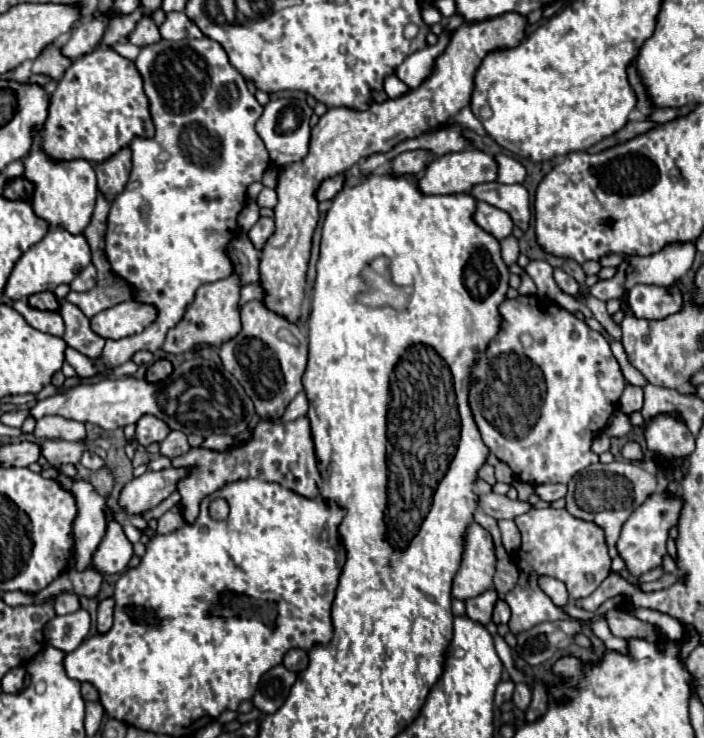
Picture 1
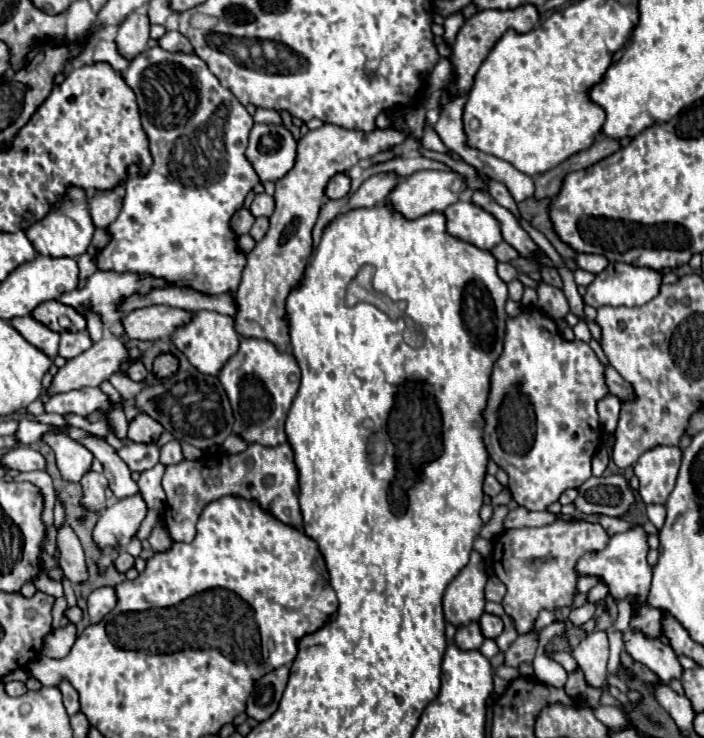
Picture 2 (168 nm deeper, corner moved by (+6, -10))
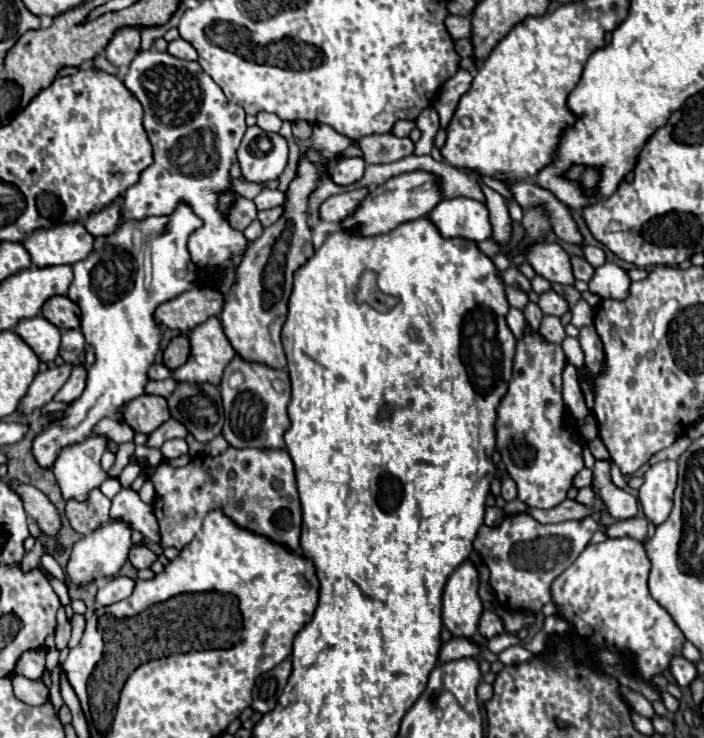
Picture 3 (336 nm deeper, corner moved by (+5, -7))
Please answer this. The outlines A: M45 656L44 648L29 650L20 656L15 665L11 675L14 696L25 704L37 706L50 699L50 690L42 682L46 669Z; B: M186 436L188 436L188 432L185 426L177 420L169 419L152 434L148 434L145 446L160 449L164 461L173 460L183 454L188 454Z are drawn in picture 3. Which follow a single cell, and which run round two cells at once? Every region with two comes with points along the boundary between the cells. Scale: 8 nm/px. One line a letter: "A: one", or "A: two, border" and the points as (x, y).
A: two, border (13, 674), (16, 673), (41, 681)
B: two, border (184, 439), (182, 437), (172, 437), (167, 439), (160, 448)

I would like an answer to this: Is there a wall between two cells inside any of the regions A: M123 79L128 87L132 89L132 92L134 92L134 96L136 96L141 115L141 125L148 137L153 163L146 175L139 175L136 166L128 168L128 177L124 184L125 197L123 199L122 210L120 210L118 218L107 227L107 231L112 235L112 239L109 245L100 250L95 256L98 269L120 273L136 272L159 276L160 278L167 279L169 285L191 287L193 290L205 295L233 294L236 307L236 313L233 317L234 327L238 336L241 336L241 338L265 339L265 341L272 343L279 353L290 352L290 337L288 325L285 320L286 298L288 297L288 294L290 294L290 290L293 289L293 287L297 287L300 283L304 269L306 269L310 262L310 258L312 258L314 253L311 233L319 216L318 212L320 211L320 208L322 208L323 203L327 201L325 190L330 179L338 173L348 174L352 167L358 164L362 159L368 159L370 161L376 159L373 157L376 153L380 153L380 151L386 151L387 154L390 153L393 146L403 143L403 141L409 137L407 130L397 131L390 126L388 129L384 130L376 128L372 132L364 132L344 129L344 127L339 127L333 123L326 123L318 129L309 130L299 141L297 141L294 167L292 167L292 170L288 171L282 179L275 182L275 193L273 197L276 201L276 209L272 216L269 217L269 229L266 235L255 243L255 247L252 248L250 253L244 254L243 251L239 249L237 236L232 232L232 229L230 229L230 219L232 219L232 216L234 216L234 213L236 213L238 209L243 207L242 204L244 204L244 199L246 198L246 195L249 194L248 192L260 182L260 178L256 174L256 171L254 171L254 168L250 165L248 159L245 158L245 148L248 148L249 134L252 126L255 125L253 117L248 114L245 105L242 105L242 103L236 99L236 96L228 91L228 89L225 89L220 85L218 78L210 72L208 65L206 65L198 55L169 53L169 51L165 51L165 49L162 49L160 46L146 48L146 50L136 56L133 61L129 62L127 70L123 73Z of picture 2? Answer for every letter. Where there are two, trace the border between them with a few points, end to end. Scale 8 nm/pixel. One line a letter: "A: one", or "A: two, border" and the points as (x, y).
A: two, border (247, 254), (239, 284), (234, 294)

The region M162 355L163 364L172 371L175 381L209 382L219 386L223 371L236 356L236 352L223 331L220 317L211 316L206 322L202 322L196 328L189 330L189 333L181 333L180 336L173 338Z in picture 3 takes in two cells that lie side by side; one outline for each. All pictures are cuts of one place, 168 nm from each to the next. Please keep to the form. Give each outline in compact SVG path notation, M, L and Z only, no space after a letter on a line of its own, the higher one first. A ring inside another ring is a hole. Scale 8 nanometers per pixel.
M211 316L188 333L190 353L183 366L172 371L178 382L213 383L219 386L225 368L236 356L223 331L221 319Z
M188 333L173 338L163 351L163 364L168 370L175 371L187 362L190 353Z

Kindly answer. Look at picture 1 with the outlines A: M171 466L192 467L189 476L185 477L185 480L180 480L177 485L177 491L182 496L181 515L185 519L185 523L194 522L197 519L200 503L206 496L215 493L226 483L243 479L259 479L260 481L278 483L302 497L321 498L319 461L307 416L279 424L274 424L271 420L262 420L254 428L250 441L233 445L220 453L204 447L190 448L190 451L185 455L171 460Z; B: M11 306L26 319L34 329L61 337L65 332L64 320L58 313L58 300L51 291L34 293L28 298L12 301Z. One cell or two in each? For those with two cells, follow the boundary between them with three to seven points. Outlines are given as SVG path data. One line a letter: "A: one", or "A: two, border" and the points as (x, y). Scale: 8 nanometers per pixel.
A: one
B: two, border (27, 298), (27, 302), (35, 308), (57, 311)

